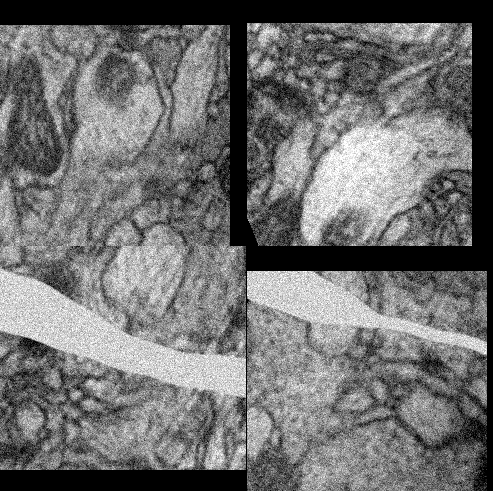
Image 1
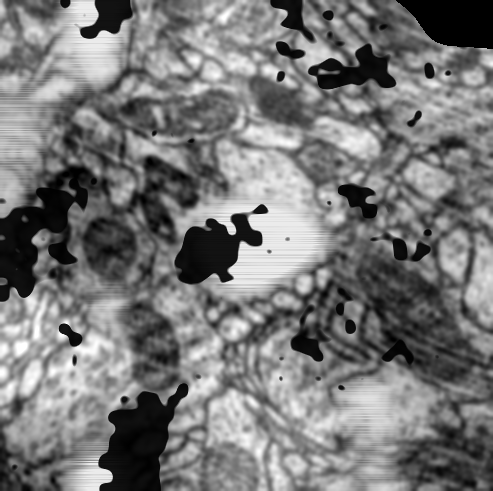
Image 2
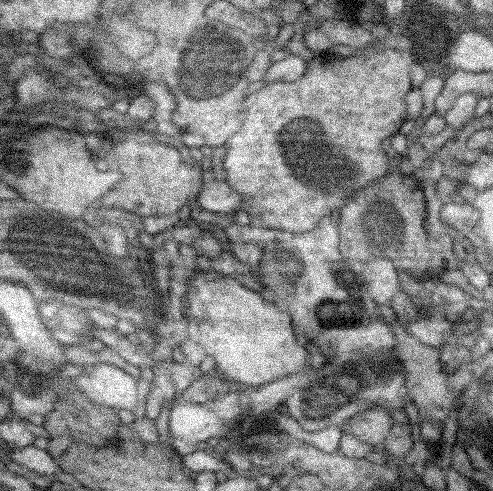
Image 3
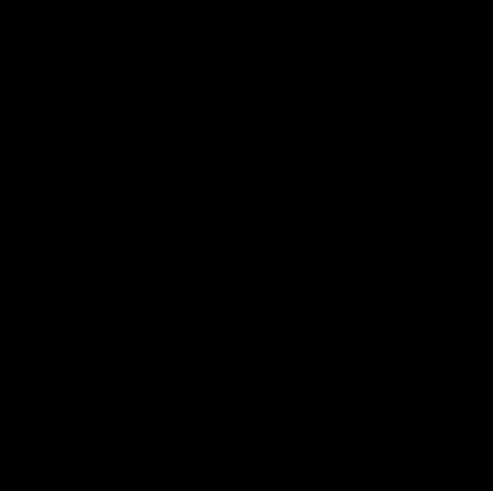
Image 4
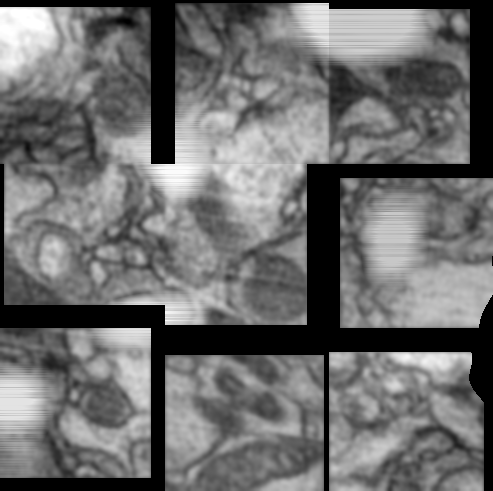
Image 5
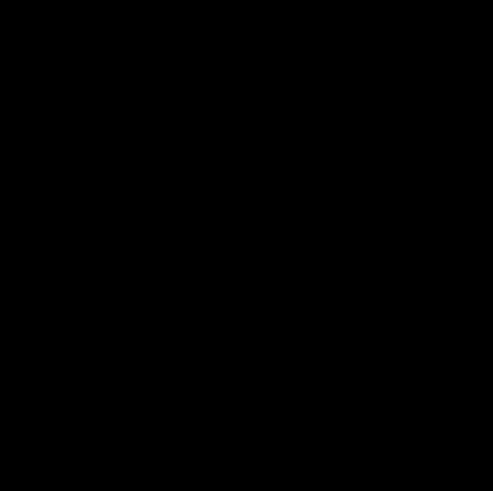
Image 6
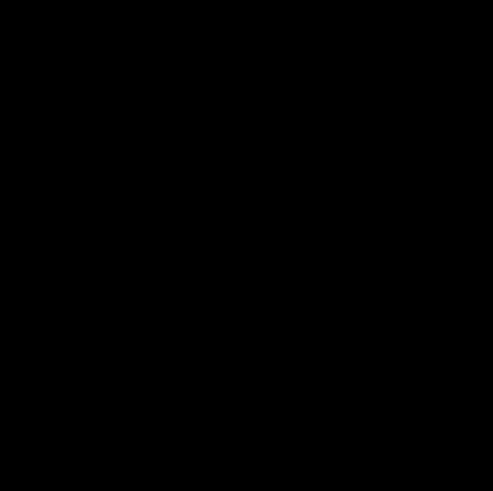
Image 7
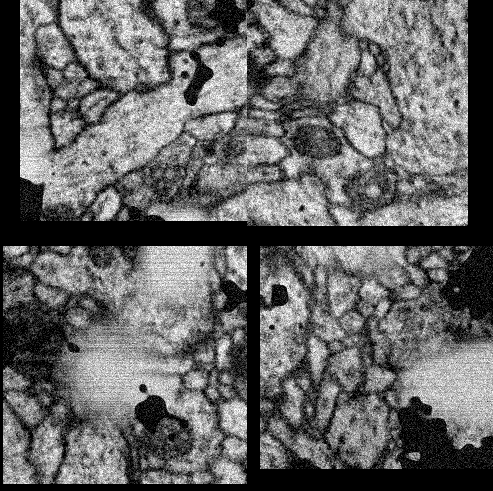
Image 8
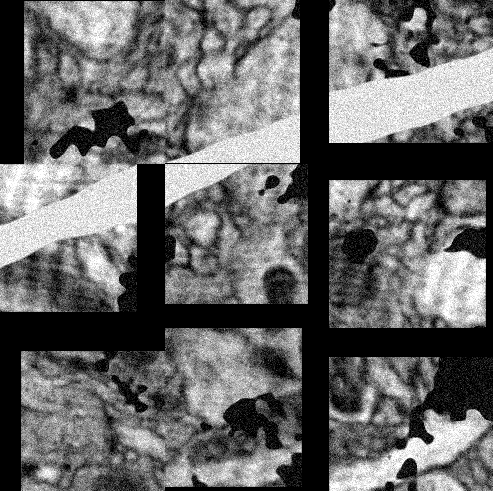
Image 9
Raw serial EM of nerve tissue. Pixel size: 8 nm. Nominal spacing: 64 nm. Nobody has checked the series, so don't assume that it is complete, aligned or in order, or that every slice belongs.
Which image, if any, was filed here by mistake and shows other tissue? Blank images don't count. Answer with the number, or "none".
8

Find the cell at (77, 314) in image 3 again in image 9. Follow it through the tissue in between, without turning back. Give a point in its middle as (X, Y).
(35, 392)

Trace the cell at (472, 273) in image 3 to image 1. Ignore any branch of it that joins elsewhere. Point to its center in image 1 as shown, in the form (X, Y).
(397, 232)

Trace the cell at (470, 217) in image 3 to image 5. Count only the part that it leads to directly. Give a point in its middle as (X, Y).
(383, 295)

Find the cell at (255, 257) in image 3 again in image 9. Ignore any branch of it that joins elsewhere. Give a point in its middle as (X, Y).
(201, 261)

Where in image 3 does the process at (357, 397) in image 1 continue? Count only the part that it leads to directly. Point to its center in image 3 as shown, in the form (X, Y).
(342, 33)

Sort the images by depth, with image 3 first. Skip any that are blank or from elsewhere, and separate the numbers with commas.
3, 2, 5, 9, 1

